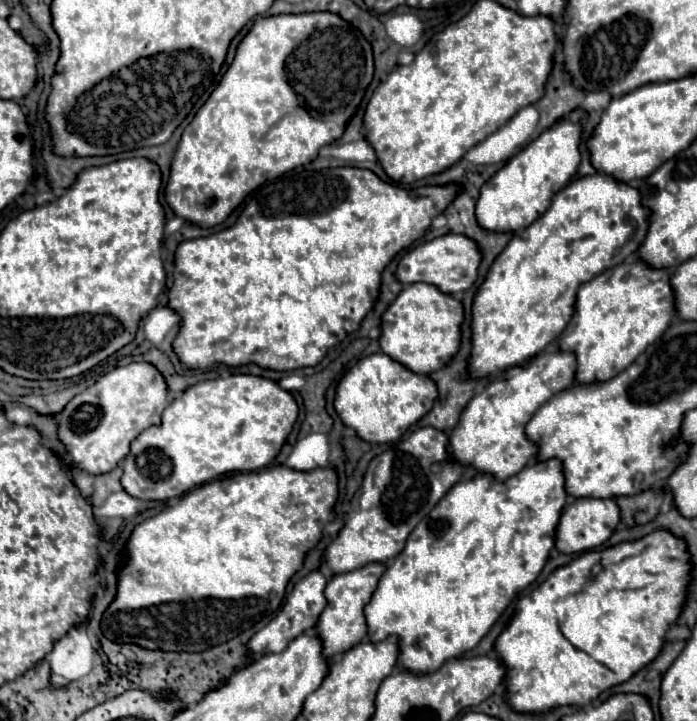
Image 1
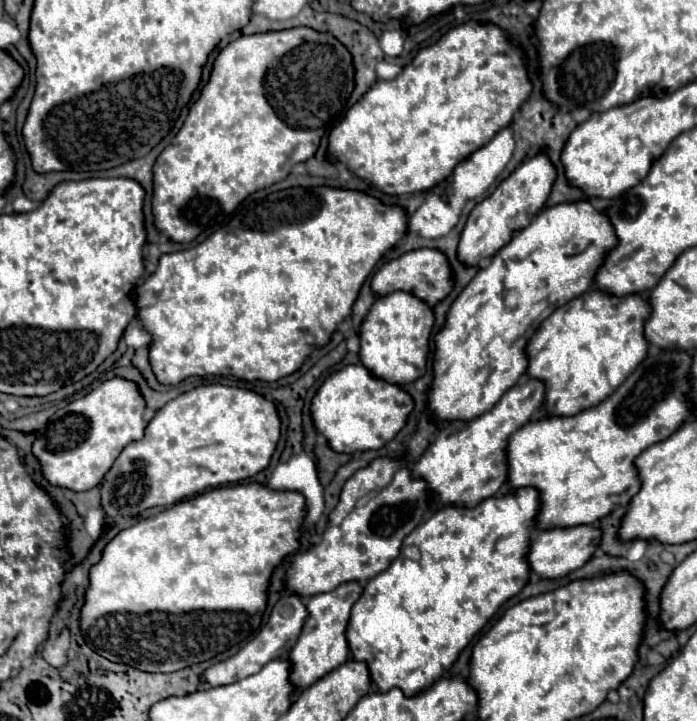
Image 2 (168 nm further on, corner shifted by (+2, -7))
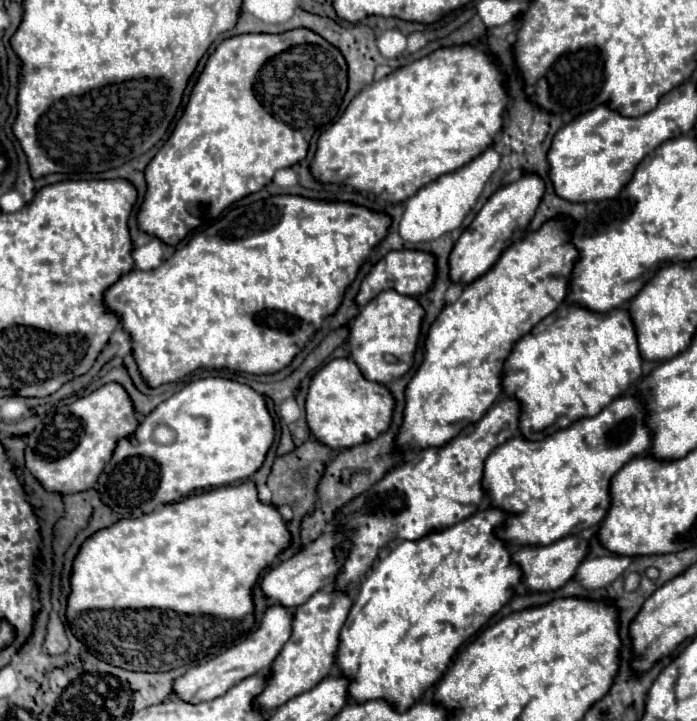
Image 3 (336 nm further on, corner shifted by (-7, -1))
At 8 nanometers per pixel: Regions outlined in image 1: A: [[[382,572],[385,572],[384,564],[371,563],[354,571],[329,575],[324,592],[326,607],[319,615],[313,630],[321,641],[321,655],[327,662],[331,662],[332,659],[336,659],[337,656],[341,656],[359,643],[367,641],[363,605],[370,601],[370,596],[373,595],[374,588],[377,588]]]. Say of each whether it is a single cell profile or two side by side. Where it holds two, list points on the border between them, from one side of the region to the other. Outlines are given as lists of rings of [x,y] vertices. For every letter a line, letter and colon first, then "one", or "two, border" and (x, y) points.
A: one

